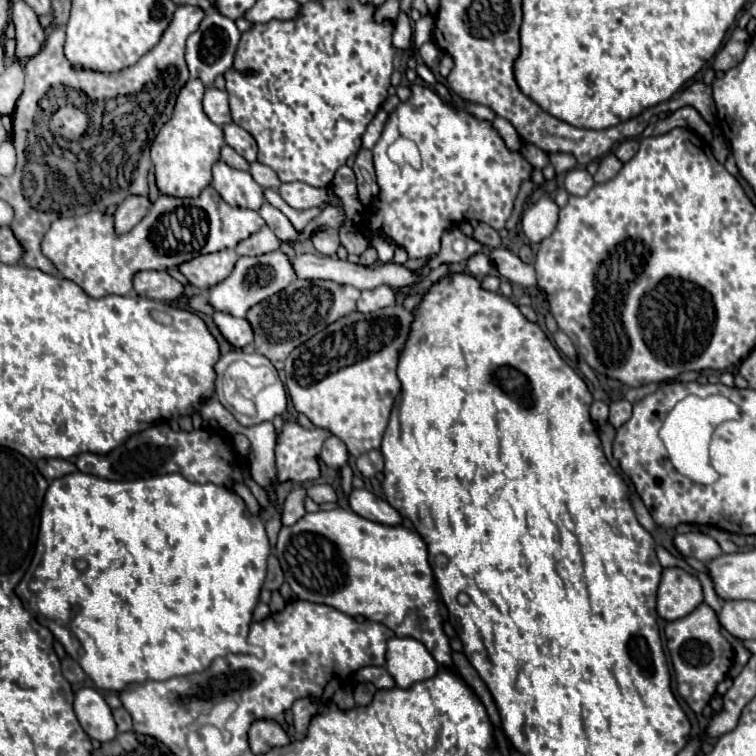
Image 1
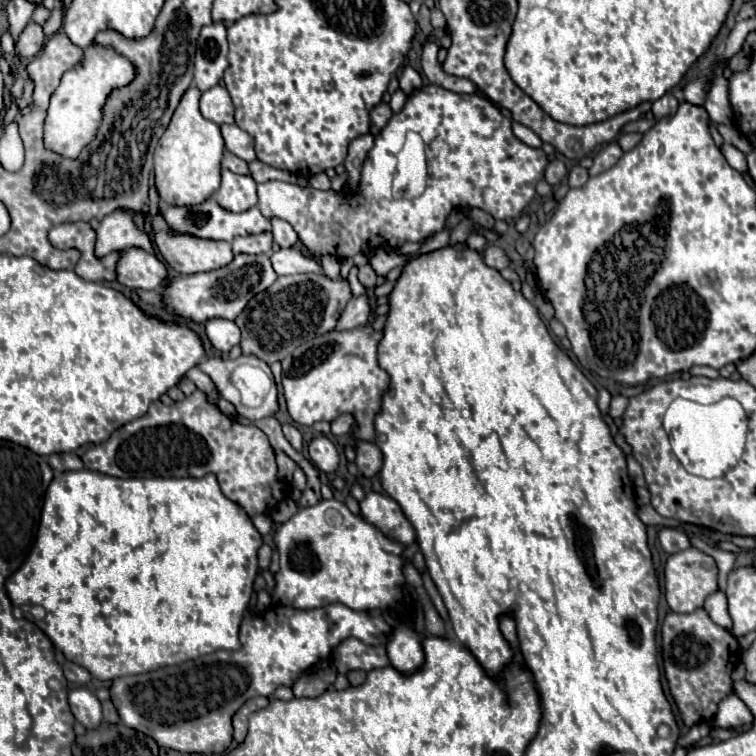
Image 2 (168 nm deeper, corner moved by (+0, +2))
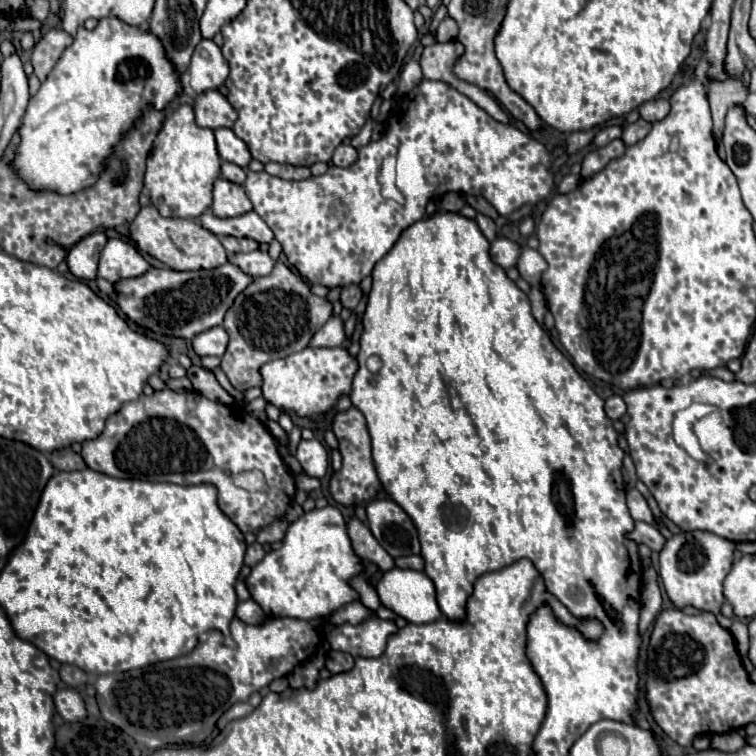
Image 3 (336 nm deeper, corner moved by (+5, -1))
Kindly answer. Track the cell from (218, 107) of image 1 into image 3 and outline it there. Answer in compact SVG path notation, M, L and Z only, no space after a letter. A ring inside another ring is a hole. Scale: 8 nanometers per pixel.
M207 90L201 96L195 98L195 120L203 128L231 128L237 120L235 108L229 104L229 100L219 90Z

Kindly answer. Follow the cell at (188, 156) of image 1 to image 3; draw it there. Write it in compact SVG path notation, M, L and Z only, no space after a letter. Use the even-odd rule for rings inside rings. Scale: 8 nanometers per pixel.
M179 104L159 130L153 150L147 156L145 188L153 206L169 218L199 218L211 208L213 182L221 170L221 158L217 154L213 130L195 124L191 104Z

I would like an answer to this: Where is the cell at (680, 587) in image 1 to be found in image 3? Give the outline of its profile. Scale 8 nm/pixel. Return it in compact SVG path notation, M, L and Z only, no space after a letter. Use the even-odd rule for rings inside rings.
M693 530L681 532L665 540L663 550L659 552L659 576L663 586L677 608L693 606L705 612L719 614L721 604L725 602L723 596L723 580L731 572L735 544L727 538L719 538L717 534Z

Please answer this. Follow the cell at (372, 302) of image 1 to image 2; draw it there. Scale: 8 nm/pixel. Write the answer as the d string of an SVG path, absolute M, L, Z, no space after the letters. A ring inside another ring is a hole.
M358 295L358 297L352 297L342 313L342 317L338 319L338 325L336 329L354 329L362 323L366 323L372 315L372 305L370 305L370 299L368 295Z

